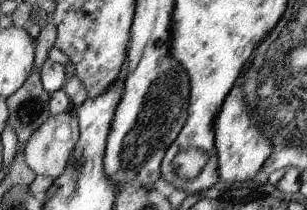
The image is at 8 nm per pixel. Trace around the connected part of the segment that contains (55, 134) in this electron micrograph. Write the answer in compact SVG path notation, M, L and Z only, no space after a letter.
M74 111L49 116L26 142L25 162L36 176L59 178L80 140L80 125Z

